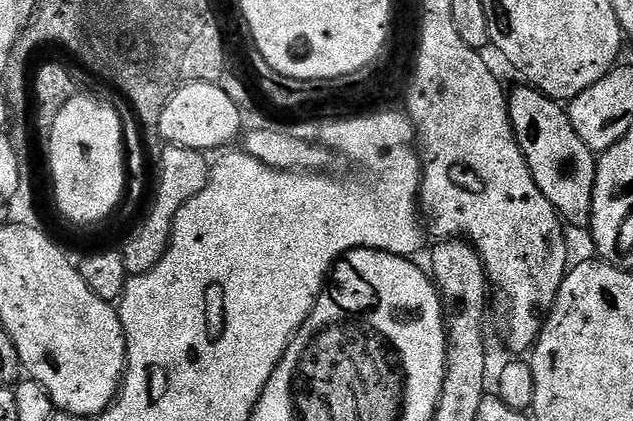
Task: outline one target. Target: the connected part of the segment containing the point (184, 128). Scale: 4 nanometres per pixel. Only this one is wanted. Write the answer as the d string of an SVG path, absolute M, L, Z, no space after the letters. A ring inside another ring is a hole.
M194 82L183 84L174 92L159 118L156 131L165 139L166 145L178 144L196 152L213 154L218 150L228 149L232 145L229 143L237 135L237 139L242 135L241 116L243 109L224 93L217 82L212 84ZM216 148L221 149L216 150Z

